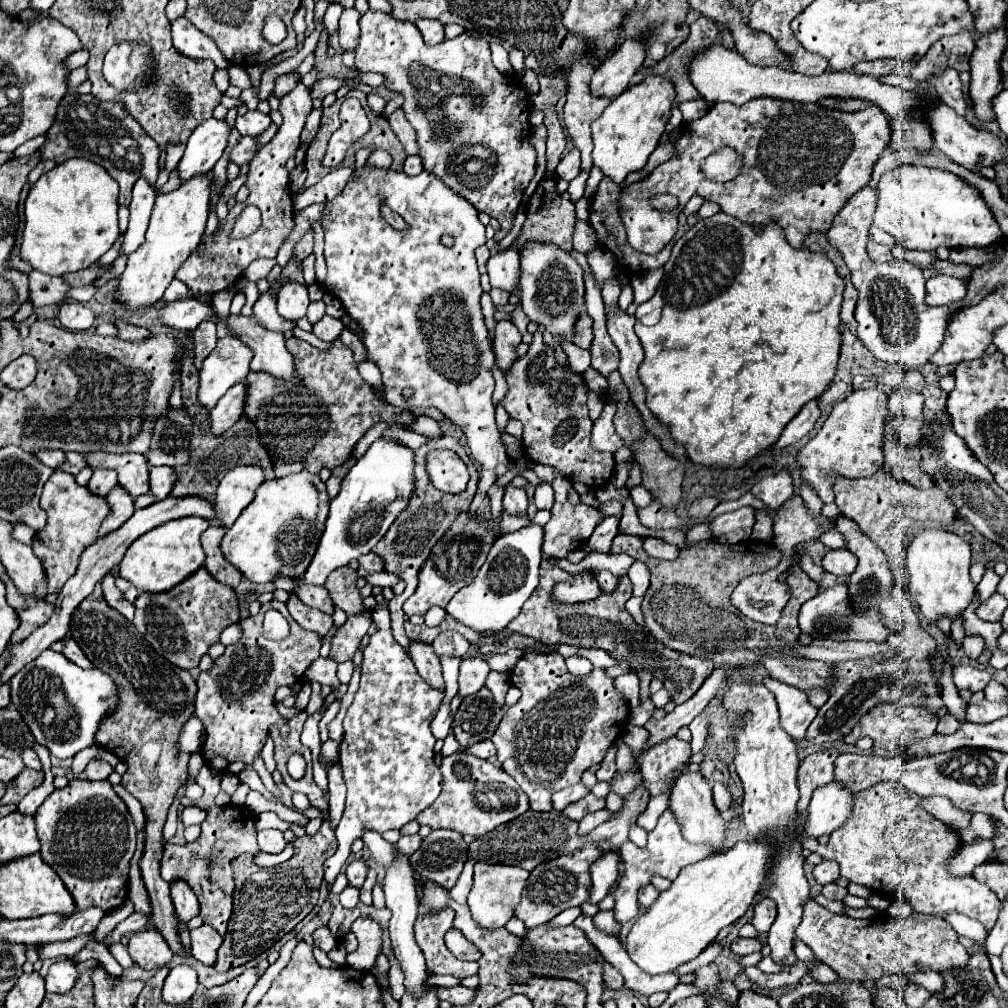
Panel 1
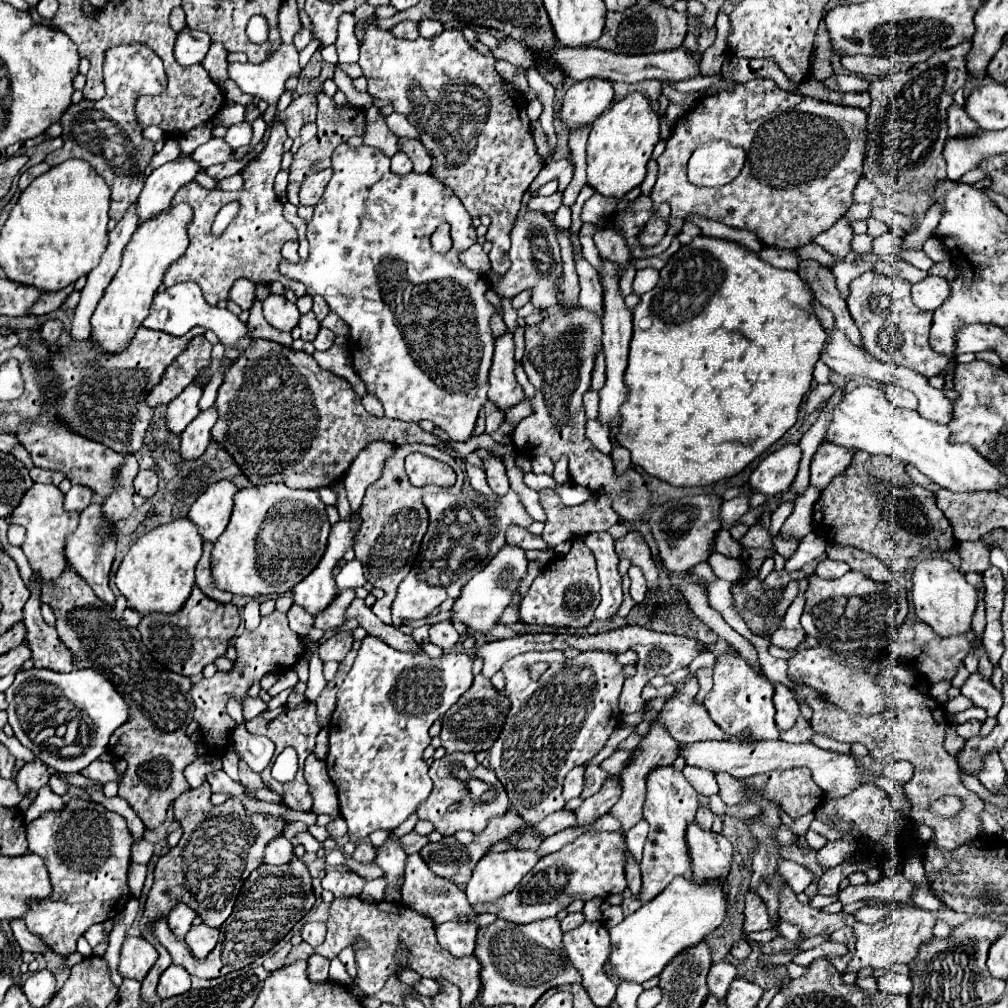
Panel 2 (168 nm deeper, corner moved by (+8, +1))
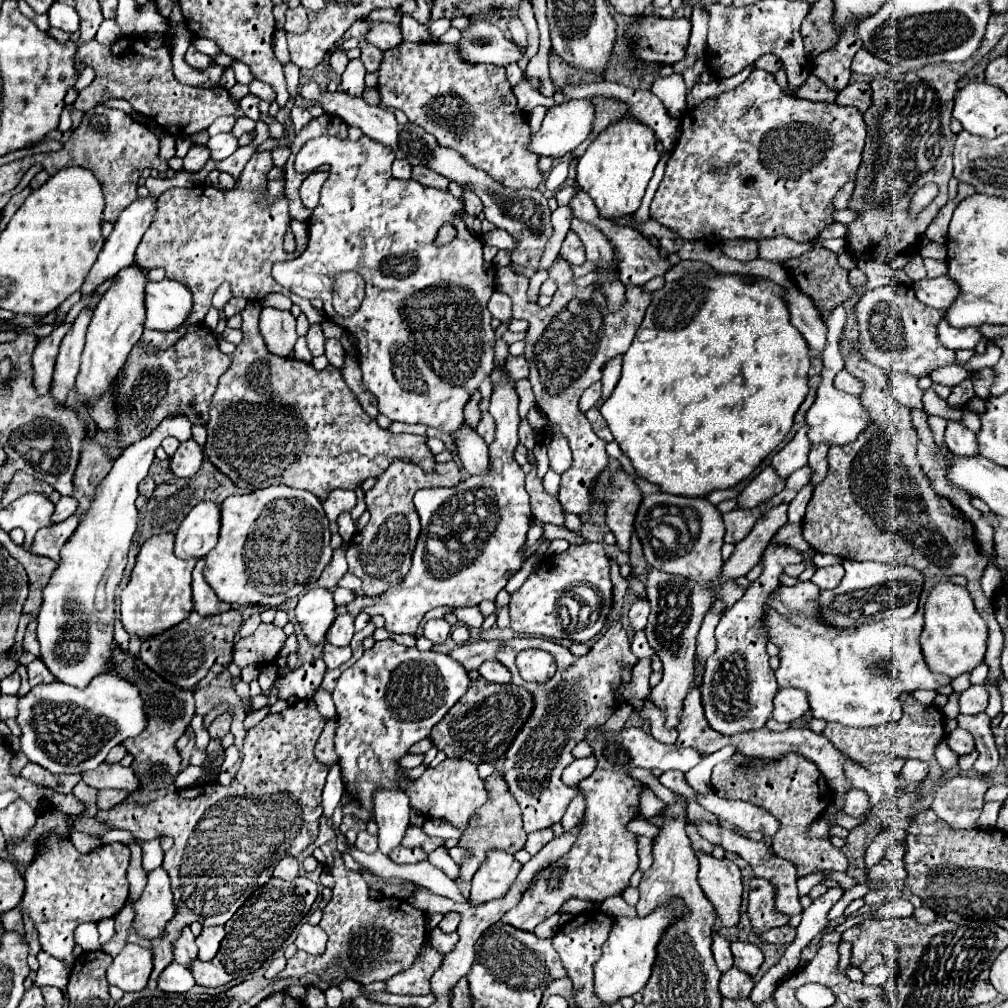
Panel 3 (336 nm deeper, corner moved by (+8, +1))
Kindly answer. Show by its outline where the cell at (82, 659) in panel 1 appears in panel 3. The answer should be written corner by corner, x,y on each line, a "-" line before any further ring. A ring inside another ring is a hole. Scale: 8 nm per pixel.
38,658
34,662
30,662
26,666
26,670
28,670
28,680
30,680
32,688
38,686
38,684
50,684
50,682
54,682
52,674
48,674
48,668
44,668
42,660
38,660

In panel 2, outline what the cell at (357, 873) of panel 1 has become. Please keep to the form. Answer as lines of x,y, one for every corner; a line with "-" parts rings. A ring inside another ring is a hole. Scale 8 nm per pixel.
360,842
360,844
356,846
354,854
352,854
352,860
360,862
360,864
370,864
370,862
374,860
374,856
376,856
374,852
376,852
376,848
374,848
372,844
366,844
366,842

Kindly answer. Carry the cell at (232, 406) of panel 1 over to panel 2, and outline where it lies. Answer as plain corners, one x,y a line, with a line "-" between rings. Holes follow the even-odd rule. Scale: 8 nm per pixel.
216,406
200,412
190,424
188,428
182,432
182,442
180,442
180,452
186,460
194,460
200,458
206,450
206,446
210,444
210,432
214,428
218,420
218,410

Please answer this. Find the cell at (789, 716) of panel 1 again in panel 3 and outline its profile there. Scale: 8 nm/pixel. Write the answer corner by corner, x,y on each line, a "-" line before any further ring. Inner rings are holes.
784,688
778,690
778,694
774,696
774,712
772,716
778,722
792,722
800,716
804,716
810,710
810,702
806,692
798,690
798,688

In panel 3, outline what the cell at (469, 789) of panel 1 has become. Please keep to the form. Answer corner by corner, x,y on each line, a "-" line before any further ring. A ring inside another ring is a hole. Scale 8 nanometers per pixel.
446,758
436,768
428,766
420,778
400,780
400,788
404,788
404,792
410,796
410,806
420,814
424,814
426,818
442,818
460,830
468,826
468,816
488,798
484,780
480,780
476,764
464,758

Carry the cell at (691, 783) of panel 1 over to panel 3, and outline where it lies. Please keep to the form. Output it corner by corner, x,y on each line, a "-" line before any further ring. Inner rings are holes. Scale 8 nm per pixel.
698,854
700,872
698,884
704,890
706,898
712,902
718,914
720,926
736,926
740,920
740,906
742,906
742,880
740,868
724,858
718,860
710,854

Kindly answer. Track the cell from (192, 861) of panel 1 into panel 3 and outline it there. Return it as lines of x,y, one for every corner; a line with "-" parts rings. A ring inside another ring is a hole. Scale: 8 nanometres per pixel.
298,700
296,704
288,706
284,712
280,714
268,714
262,722
258,722
254,728
250,728
246,732
246,738
244,738
244,746
242,746
242,770
236,778
232,778
232,782
228,786
222,786
218,782
206,782
206,784
198,784
198,786
192,786
192,788
184,788
184,790
172,790
168,792
164,798
158,798
154,802
148,802
148,804
140,804
140,802
134,802
134,800
126,800
110,810
98,810
96,814
96,820
104,826
110,826
110,828
120,828
120,830
128,830
136,840
150,840
150,838
156,838
156,836
172,836
174,838
174,846
166,852
164,856
164,864
162,868
168,868
168,874
170,874
170,880
172,880
172,892
174,892
174,904
176,904
176,916
172,920
172,924
168,926
168,932
164,932
164,936
160,940
152,940
152,946
154,946
154,970
150,974
150,982
148,982
148,988
156,988
156,980
158,976
162,974
162,970
172,964
172,950
174,950
174,942
180,938
182,934
182,928
190,926
192,922
200,922
202,926
222,926
226,924
232,914
252,896
252,892
260,886
264,886
270,878
272,878
272,872
278,864
278,860
284,856
284,854
290,854
290,856
298,856
300,852
304,852
318,836
318,826
320,826
320,818
322,818
322,788
324,788
324,782
326,782
326,776
330,772
330,766
324,766
316,760
314,756
314,746
318,742
318,736
322,732
326,724
326,718
320,716
320,712
316,710
316,704
312,700
-
236,796
252,796
258,800
258,806
232,806
232,798

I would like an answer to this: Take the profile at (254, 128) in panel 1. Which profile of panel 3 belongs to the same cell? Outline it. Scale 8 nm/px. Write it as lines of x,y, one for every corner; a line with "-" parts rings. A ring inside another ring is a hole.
218,134
218,136
212,136
206,146
210,150
210,158
220,162
238,150
238,140
232,134

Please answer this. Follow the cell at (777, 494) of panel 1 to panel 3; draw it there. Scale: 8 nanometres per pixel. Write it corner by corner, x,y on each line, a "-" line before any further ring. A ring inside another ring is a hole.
804,424
796,436
772,458
772,466
780,474
780,478
788,478
794,470
808,464
808,452
810,452
810,440
808,440
808,426

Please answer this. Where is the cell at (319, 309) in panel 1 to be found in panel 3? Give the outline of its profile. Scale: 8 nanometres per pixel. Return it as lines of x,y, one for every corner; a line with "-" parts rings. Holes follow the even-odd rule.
314,324
310,326
308,334
306,334
306,342
308,342
308,348
312,352
312,356
322,356
324,354
324,334
320,330
320,324

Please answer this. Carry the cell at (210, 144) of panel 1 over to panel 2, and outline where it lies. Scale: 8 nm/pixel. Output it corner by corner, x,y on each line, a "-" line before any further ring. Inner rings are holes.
180,154
176,160
156,168
146,178
144,190
136,202
140,212
140,222
168,208
178,188
182,188
184,184
190,184
198,174
198,170
200,170
200,164
190,154

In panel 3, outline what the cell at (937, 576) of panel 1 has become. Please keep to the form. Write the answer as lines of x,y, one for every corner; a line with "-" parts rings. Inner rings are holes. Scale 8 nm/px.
940,582
928,596
924,606
924,630
920,634
920,650
924,654
930,672
956,678
970,674
978,664
984,662
988,640
988,626
976,612
972,598
964,586
952,582

